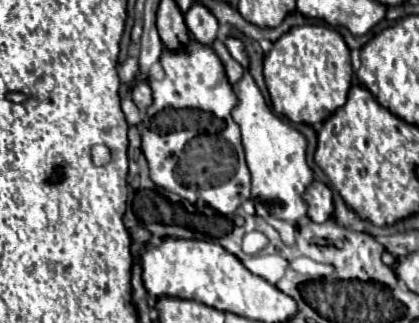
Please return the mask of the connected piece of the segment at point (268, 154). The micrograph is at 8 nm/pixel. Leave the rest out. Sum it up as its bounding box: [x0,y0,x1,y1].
[224,36,314,226]

